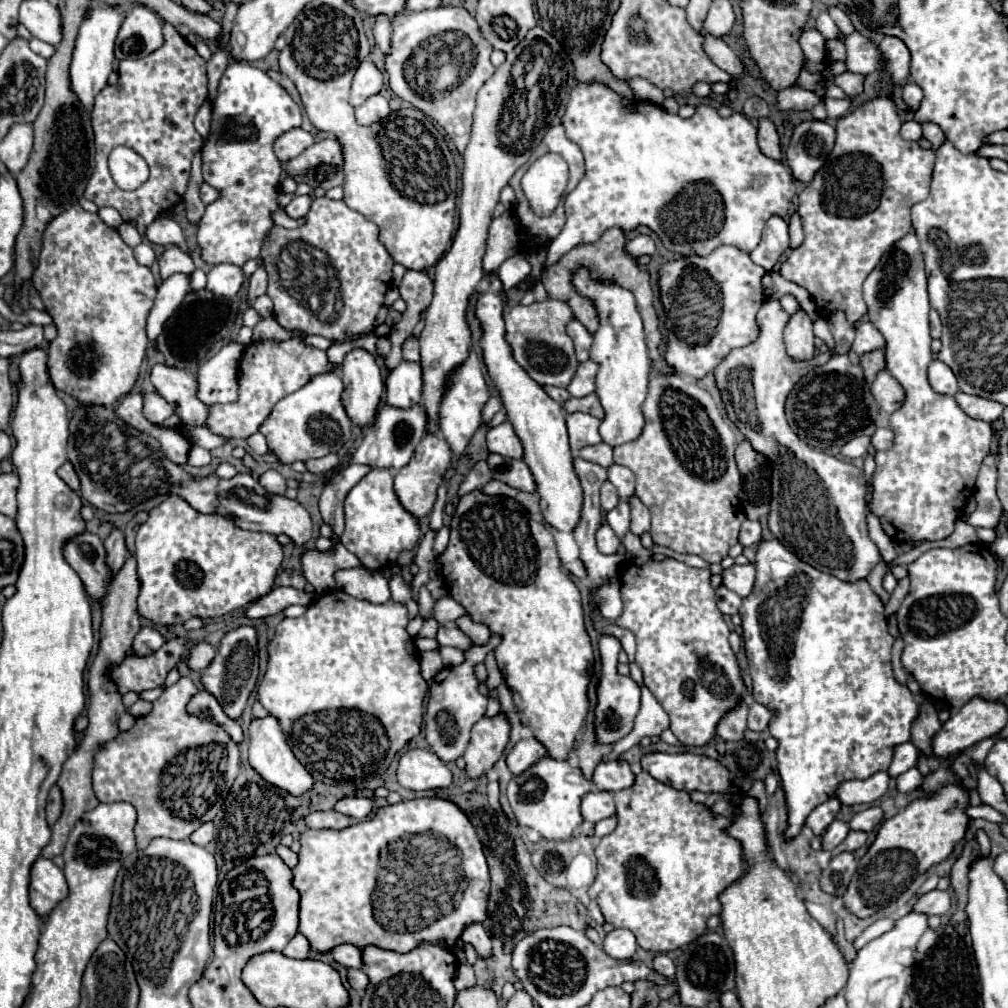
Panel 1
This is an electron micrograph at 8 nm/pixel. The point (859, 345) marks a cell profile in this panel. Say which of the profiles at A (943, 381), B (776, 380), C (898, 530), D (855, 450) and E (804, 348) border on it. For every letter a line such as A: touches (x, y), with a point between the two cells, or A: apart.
A: apart
B: apart
C: touches (878, 330)
D: apart
E: apart

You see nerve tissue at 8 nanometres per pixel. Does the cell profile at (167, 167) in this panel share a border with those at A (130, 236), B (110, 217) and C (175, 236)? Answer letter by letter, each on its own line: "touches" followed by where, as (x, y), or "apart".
A: touches (134, 227)
B: touches (114, 208)
C: touches (152, 221)

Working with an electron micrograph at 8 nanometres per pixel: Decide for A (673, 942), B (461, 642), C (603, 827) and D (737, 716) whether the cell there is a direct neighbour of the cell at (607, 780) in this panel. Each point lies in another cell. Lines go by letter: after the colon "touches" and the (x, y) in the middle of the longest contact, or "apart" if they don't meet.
A: touches (626, 787)
B: apart
C: apart
D: apart

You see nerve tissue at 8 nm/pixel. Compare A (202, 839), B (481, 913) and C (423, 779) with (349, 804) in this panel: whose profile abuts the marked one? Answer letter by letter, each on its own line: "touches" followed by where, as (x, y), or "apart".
A: apart
B: touches (365, 818)
C: apart

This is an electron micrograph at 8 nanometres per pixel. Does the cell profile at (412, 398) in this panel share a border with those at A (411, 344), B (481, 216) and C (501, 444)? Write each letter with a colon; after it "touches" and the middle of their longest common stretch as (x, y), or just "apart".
A: touches (410, 361)
B: touches (422, 382)
C: apart

